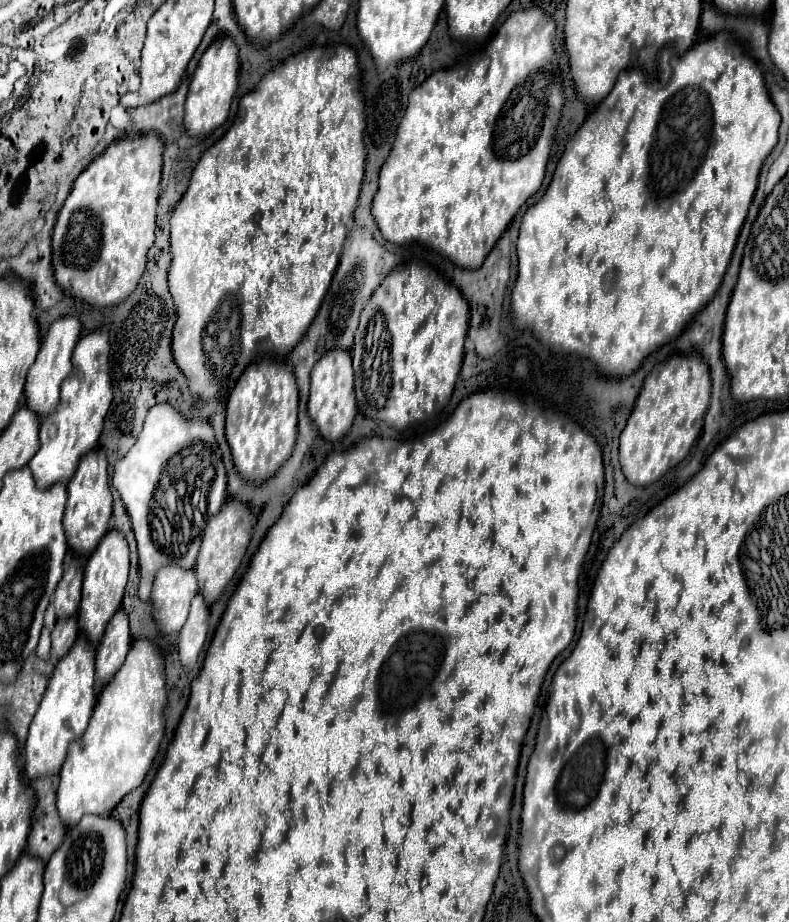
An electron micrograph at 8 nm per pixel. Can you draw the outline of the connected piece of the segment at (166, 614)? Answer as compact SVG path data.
M164 566L158 570L152 606L154 618L164 634L178 634L188 618L190 600L196 596L198 584L194 570L184 570L178 566Z

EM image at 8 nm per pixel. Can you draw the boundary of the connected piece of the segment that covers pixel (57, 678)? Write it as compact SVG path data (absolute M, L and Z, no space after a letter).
M78 636L70 652L58 660L44 698L38 706L38 712L30 724L28 740L26 740L26 776L38 778L46 774L58 774L62 760L66 758L68 746L82 738L88 728L92 710L96 704L96 688L94 688L94 648L86 640L86 636Z

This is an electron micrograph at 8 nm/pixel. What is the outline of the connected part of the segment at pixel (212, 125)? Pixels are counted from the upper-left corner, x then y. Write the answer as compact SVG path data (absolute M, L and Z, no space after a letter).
M218 36L202 54L188 88L186 116L184 116L184 126L188 134L198 136L222 126L228 118L236 88L238 88L238 48L234 44L234 38Z

